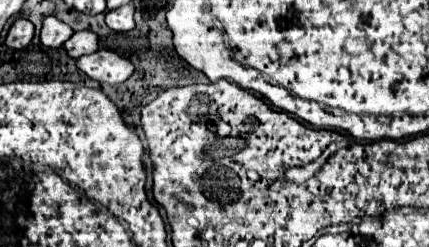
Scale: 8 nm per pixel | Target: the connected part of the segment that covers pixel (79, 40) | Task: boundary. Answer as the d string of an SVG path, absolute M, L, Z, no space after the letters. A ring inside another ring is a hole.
M75 32L65 44L63 48L67 50L67 54L71 58L81 58L85 54L93 54L99 50L99 40L97 36L93 36L93 32Z

